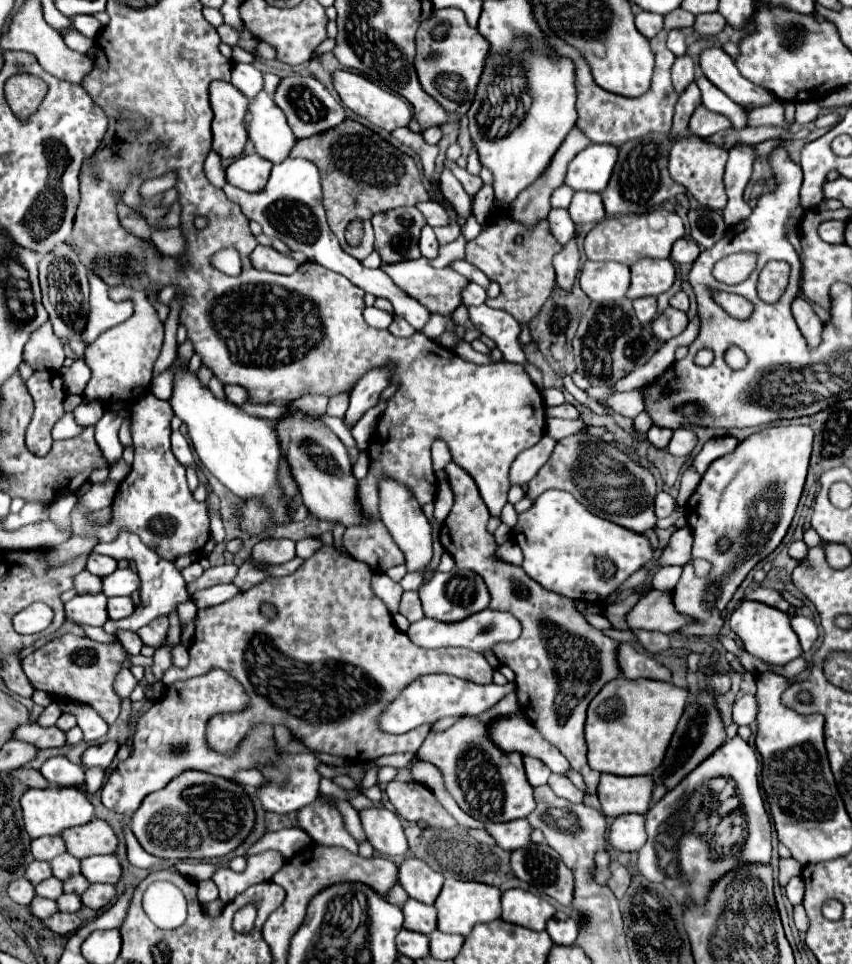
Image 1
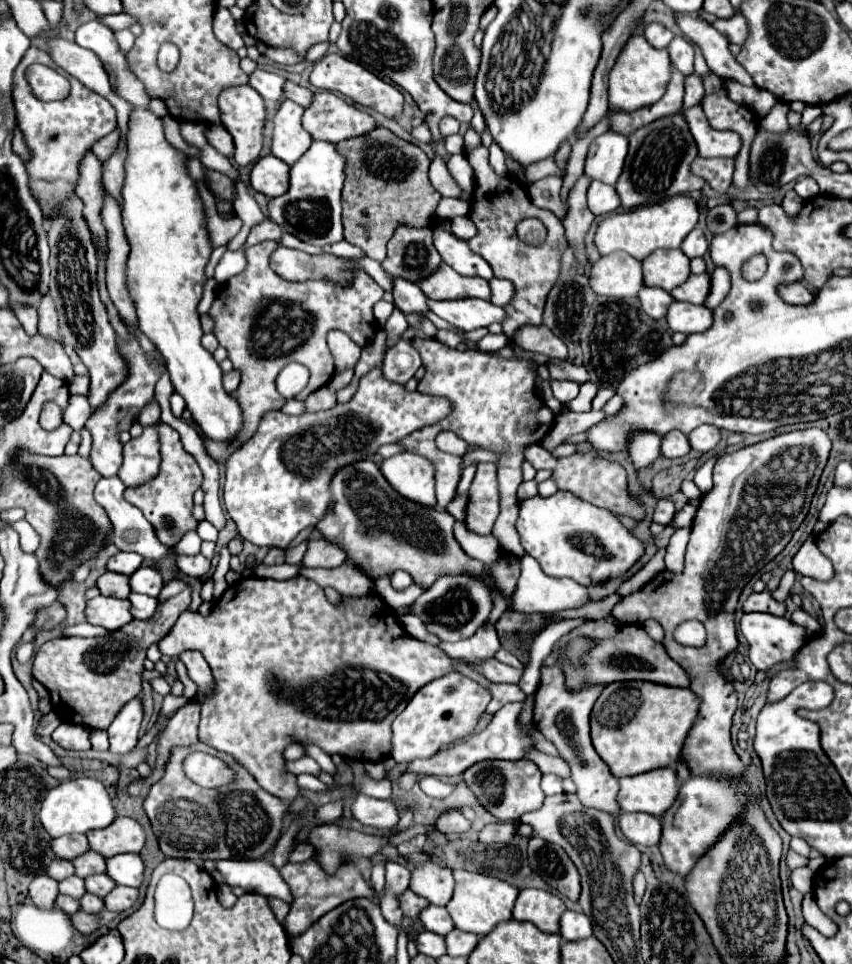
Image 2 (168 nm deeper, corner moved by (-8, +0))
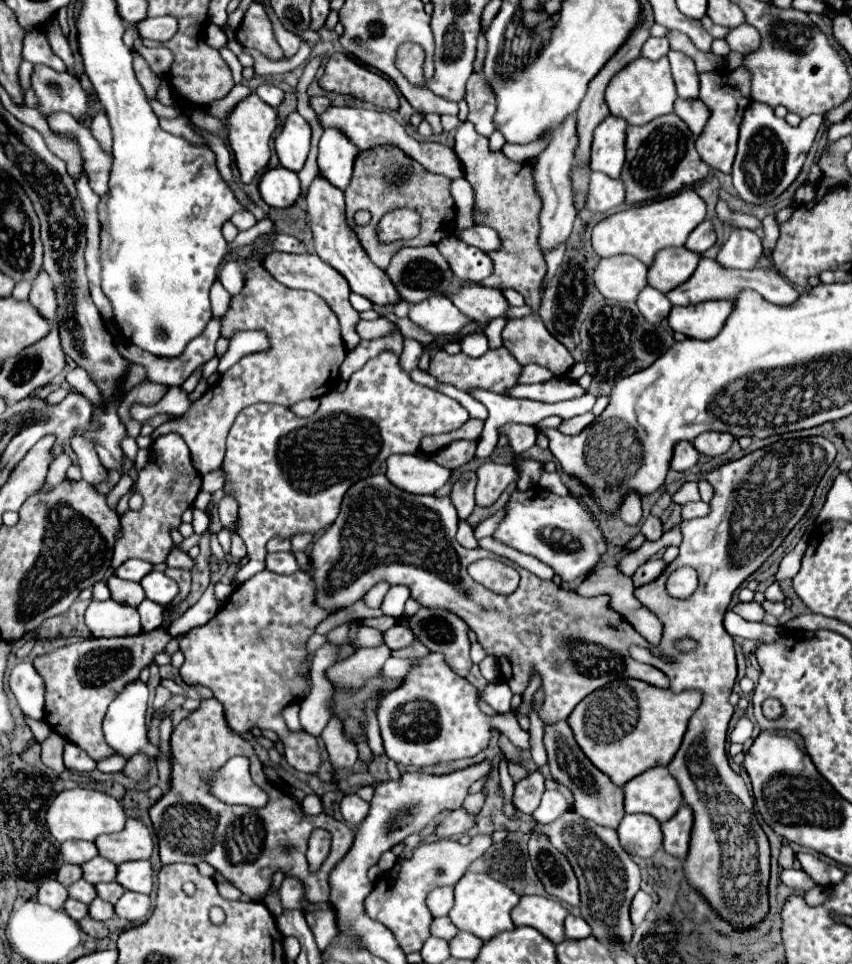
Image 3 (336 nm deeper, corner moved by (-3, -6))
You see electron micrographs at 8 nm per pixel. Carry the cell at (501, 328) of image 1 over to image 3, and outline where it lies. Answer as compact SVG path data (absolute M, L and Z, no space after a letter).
M444 295L410 305L408 319L430 335L458 333L466 323L470 323L470 319L464 317L460 309Z

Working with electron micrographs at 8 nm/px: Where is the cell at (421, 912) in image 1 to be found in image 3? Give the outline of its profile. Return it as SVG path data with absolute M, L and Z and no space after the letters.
M438 917L438 919L434 919L434 921L432 921L430 933L432 933L434 937L442 937L442 939L450 941L450 939L458 933L458 927L454 927L454 925L452 925L450 917Z

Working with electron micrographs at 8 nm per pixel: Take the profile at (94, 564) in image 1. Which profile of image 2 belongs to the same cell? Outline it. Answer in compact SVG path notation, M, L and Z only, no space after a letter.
M117 553L107 561L107 571L131 575L139 569L141 563L143 563L143 559L139 557L139 553Z

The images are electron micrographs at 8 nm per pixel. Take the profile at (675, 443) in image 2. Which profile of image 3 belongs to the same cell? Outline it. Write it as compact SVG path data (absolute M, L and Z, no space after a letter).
M680 441L674 449L674 457L672 457L672 463L670 467L674 471L686 471L686 469L692 469L700 459L700 453L696 451L696 447L688 441Z

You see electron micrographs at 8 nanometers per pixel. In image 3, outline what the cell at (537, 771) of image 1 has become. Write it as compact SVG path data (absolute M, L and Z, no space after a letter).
M546 791L540 807L532 813L532 817L536 823L544 825L544 823L556 821L560 815L564 815L564 811L570 811L570 809L572 805L566 801L566 797L560 791Z

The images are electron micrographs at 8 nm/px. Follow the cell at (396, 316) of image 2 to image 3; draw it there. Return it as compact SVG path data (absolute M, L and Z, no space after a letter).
M390 351L380 353L356 371L348 379L346 391L324 395L322 405L310 417L298 417L288 407L272 403L256 403L240 411L228 433L228 451L222 463L222 469L228 475L224 491L232 493L240 505L238 535L248 549L248 563L238 571L238 583L244 583L264 569L268 539L274 535L290 539L294 533L318 533L320 529L326 529L338 517L342 497L352 483L376 475L392 453L418 453L422 437L450 433L462 427L468 417L468 411L458 401L414 383L400 367L398 357Z

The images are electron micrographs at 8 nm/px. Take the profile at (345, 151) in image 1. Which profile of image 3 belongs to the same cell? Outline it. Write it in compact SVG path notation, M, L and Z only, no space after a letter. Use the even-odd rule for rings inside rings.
M382 145L382 147L362 151L356 157L354 177L344 191L344 195L346 195L346 219L348 219L348 225L356 231L364 251L368 253L368 257L372 259L374 265L378 265L380 269L386 269L392 255L396 255L396 251L400 251L402 247L436 245L440 239L454 235L456 205L454 205L454 199L452 199L452 193L450 193L450 183L452 183L452 179L428 173L424 167L420 167L420 163L416 163L414 159L404 155L398 147ZM396 207L418 209L418 213L422 215L420 235L410 239L410 241L380 243L378 237L376 237L376 225L386 211L392 211ZM358 209L366 209L372 215L372 221L366 227L360 227L360 225L354 223L354 213Z

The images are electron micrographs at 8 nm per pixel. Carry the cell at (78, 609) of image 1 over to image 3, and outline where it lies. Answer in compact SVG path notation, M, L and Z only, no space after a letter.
M92 601L86 609L86 625L94 637L122 637L142 633L140 615L134 607L108 601Z

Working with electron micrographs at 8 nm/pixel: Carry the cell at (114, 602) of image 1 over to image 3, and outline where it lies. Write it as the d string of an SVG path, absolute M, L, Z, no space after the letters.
M144 599L138 607L138 613L140 613L140 619L142 619L142 627L144 631L154 631L162 625L164 621L164 607L150 601L150 599Z

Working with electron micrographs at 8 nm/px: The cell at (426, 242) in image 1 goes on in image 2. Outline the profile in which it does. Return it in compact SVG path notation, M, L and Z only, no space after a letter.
M435 227L435 231L433 231L433 243L435 243L435 249L439 251L441 259L451 269L455 269L457 273L461 273L461 275L473 275L473 277L483 277L487 281L493 279L493 271L491 271L489 263L481 255L473 253L469 249L467 241L461 241L455 235L443 231L441 227Z

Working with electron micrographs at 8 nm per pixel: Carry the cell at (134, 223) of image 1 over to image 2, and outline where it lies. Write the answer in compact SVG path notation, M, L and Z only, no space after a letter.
M119 141L117 151L105 161L105 167L103 167L105 189L113 195L119 207L121 207L121 183L125 179L125 159L127 159L127 145Z

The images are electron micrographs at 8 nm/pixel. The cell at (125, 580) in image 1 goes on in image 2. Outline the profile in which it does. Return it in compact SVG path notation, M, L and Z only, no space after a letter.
M143 565L141 569L137 569L137 573L129 575L129 587L133 593L145 593L145 595L157 597L159 591L163 589L163 579L159 571Z

